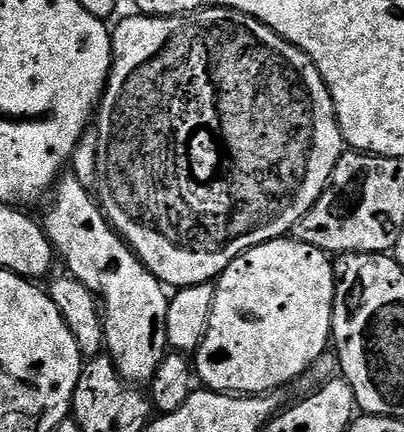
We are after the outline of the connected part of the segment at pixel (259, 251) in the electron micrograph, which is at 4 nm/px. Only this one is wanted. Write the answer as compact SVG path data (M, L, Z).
M281 238L278 240L268 240L264 244L259 244L253 248L247 248L226 270L219 276L214 284L216 293L212 303L212 313L208 329L204 335L204 341L194 353L194 372L205 389L210 392L227 392L238 396L263 396L275 393L276 388L283 384L288 384L298 376L303 377L311 368L314 361L324 352L329 351L332 338L332 307L334 306L334 294L336 293L336 269L329 253L321 248L310 246L306 242L298 242L295 238Z

